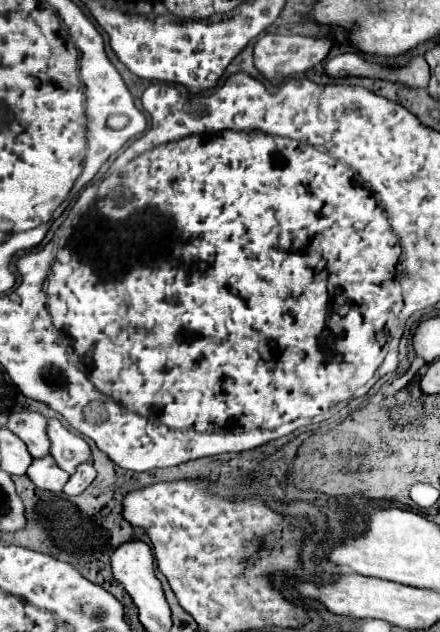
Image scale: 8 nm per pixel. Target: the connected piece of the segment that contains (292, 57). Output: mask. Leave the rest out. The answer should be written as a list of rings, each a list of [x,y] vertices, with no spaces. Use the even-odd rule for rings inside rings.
[[[267,34],[255,44],[255,68],[273,84],[281,84],[285,78],[293,74],[307,72],[321,60],[325,60],[329,48],[331,48],[329,38],[307,38],[307,36],[279,36],[279,34]]]

